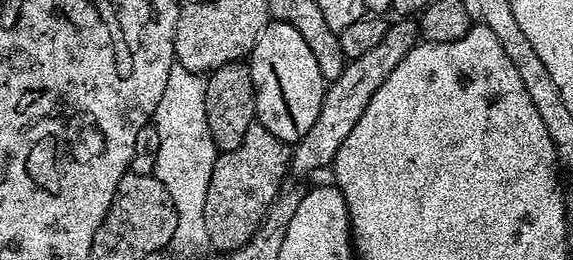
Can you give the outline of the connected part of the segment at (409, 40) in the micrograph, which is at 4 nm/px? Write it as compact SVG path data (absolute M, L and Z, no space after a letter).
M398 20L398 23L387 25L386 35L372 48L372 52L364 52L364 56L351 58L334 82L329 83L326 95L320 108L320 116L316 116L316 124L308 128L308 132L298 142L293 143L289 169L298 174L310 174L321 166L329 167L334 161L340 144L348 136L364 112L368 100L376 92L376 88L387 78L392 68L404 60L404 56L420 41L420 31L413 21Z

